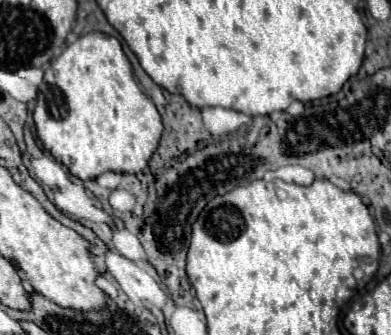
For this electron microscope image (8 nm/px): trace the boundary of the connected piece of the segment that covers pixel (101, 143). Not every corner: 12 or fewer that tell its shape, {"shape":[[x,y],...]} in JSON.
{"shape":[[76,39],[34,123],[82,181],[140,173],[162,135],[120,41]]}

